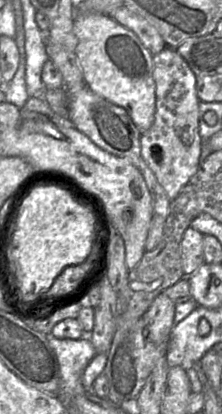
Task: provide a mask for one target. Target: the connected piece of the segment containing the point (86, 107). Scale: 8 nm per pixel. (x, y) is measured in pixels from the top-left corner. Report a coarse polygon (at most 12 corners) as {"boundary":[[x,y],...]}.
{"boundary":[[87,86],[68,92],[69,121],[101,149],[138,168],[153,213],[171,200],[141,155],[128,112]]}

